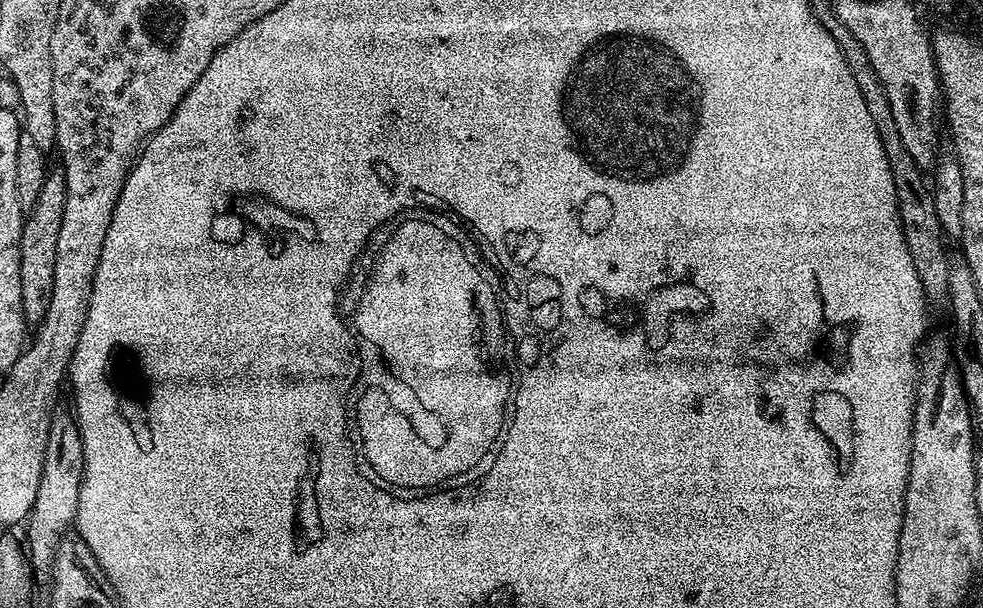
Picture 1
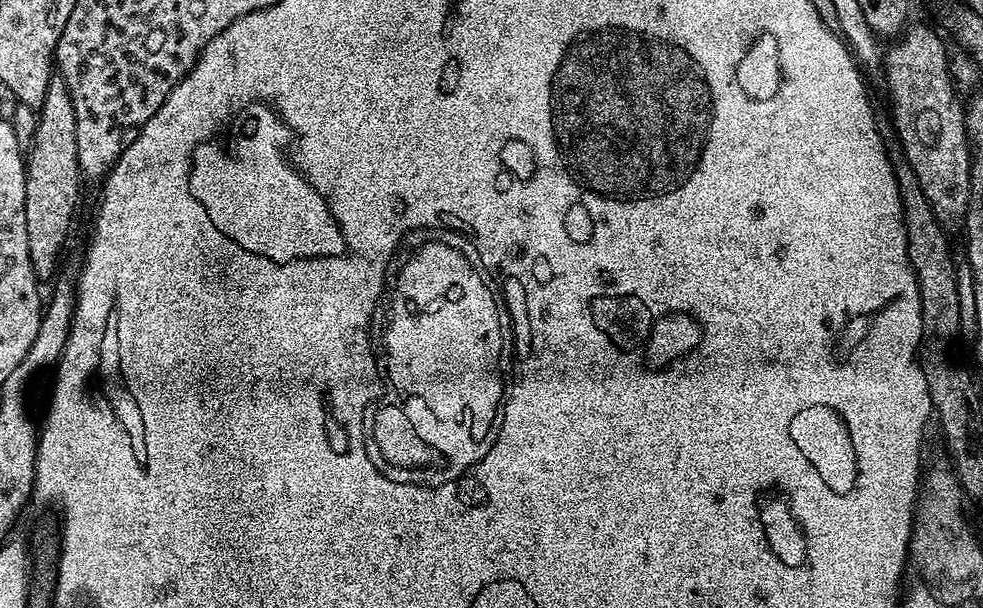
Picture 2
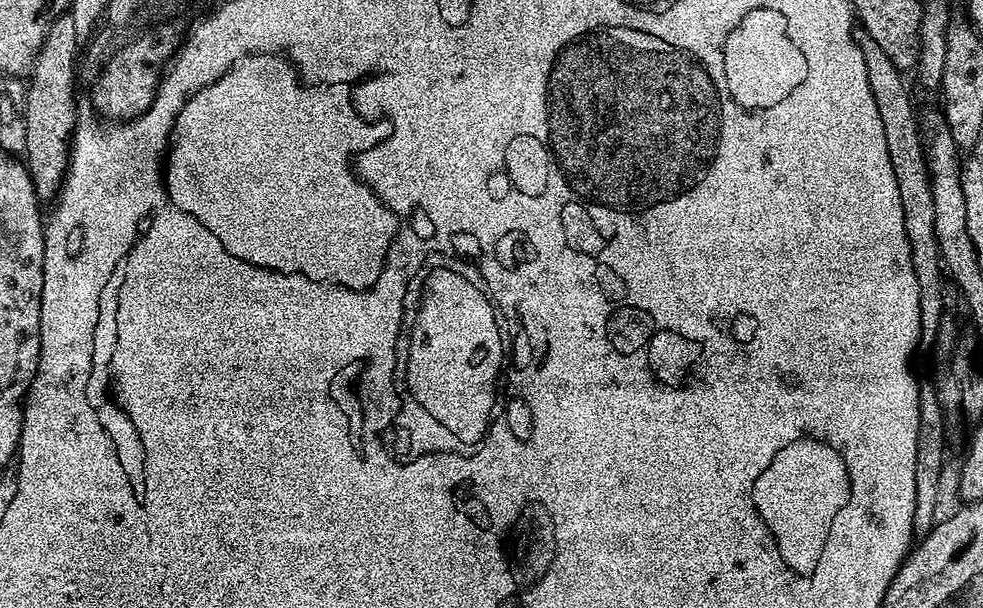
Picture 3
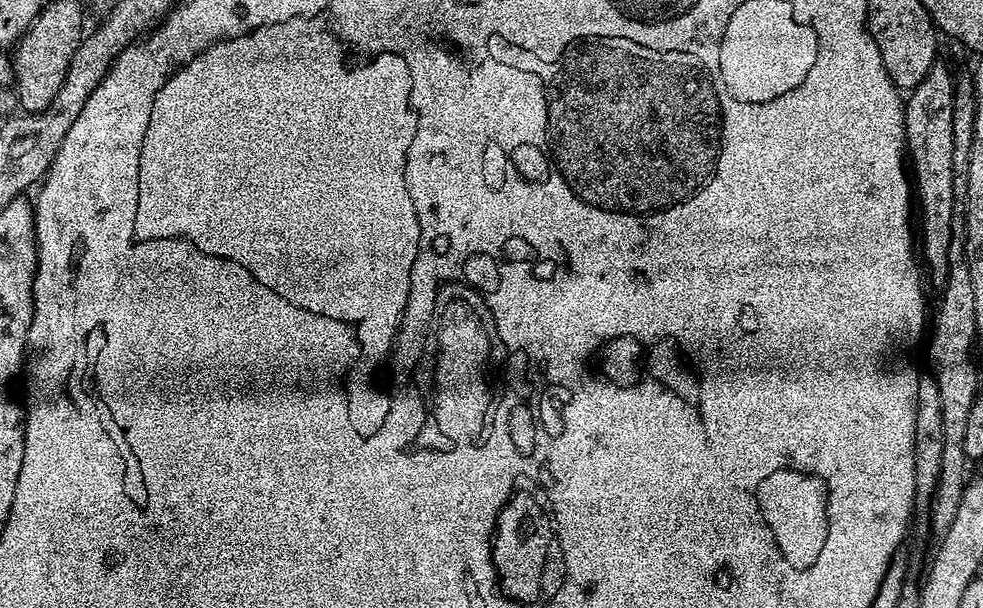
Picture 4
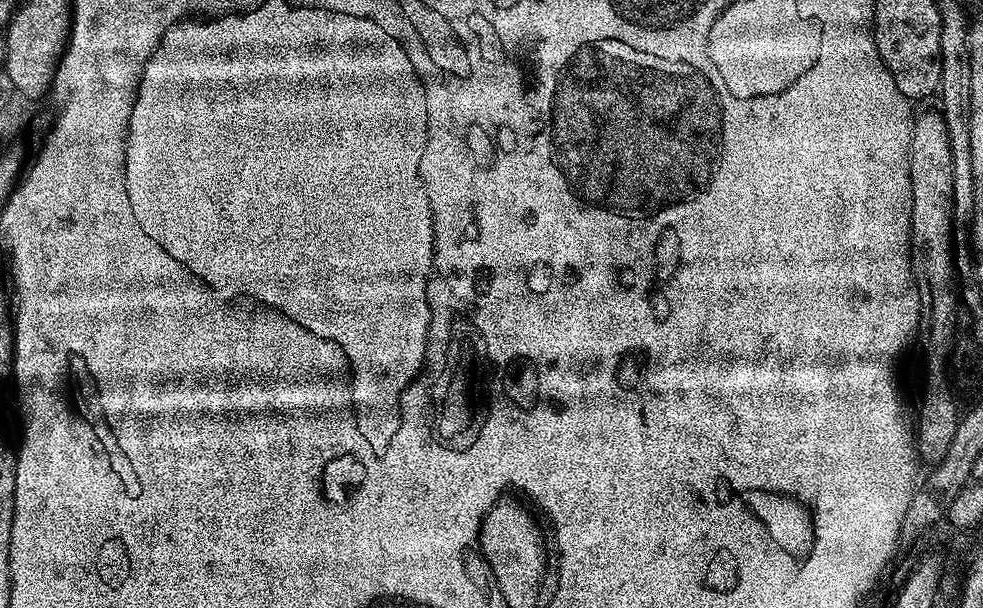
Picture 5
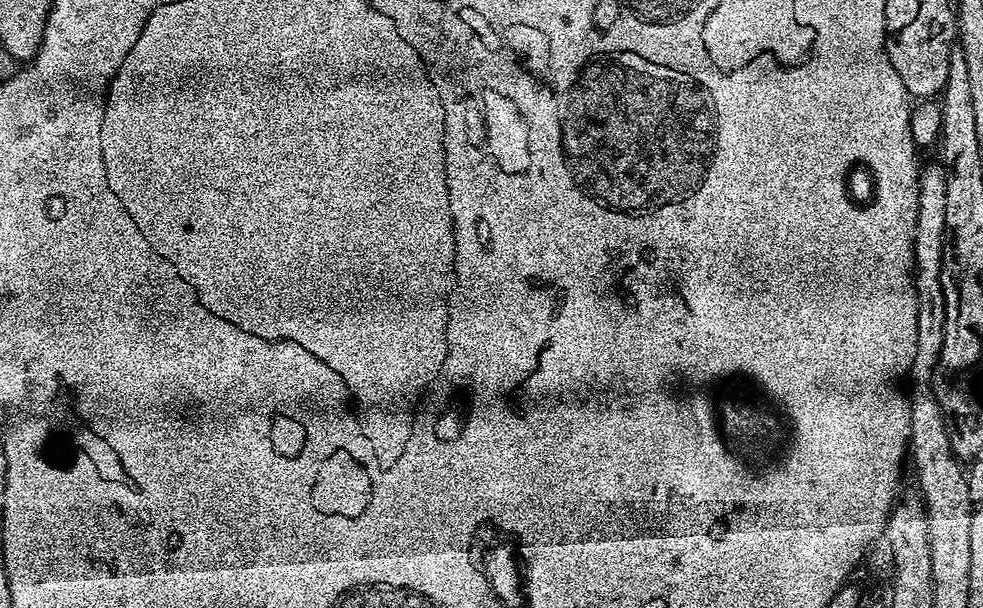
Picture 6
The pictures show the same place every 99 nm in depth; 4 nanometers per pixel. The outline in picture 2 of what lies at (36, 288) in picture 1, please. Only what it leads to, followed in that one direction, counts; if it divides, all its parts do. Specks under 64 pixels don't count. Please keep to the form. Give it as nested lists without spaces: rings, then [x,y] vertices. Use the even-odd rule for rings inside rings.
[[[53,78],[48,86],[48,93],[42,102],[42,106],[38,110],[37,130],[33,136],[32,144],[26,149],[26,163],[24,166],[24,177],[26,178],[26,238],[30,242],[30,258],[34,266],[34,274],[37,281],[44,282],[44,280],[51,281],[57,275],[56,263],[60,260],[60,251],[64,248],[64,243],[68,240],[68,231],[72,228],[72,219],[76,216],[76,207],[80,204],[80,183],[82,177],[80,175],[80,167],[78,166],[78,138],[76,137],[76,119],[74,118],[74,102],[70,102],[70,94],[66,90],[63,80]]]

